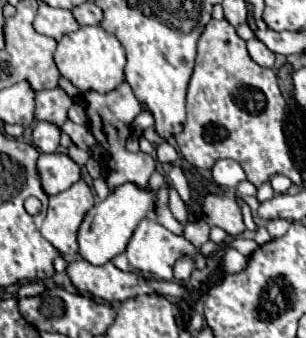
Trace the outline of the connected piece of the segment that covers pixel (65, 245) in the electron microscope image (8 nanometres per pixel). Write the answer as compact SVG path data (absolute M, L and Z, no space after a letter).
M78 181L70 189L50 197L48 215L40 231L44 239L48 239L68 259L78 255L76 233L86 211L92 205L94 195L90 191L90 185L84 181Z

